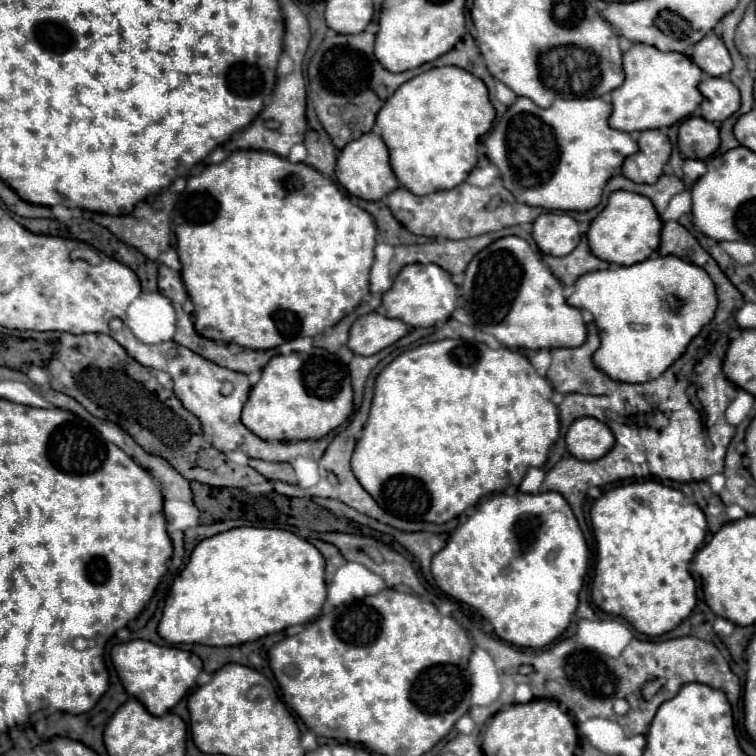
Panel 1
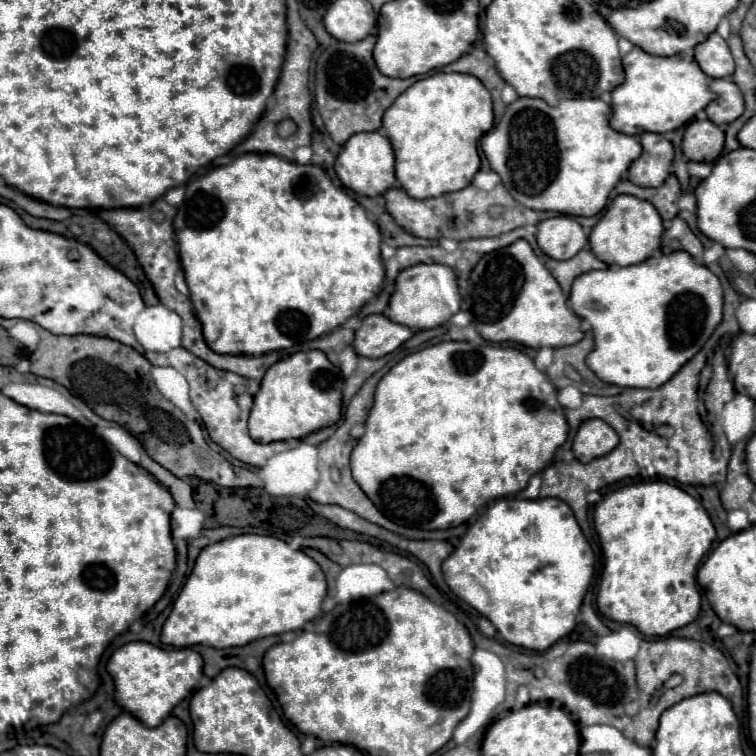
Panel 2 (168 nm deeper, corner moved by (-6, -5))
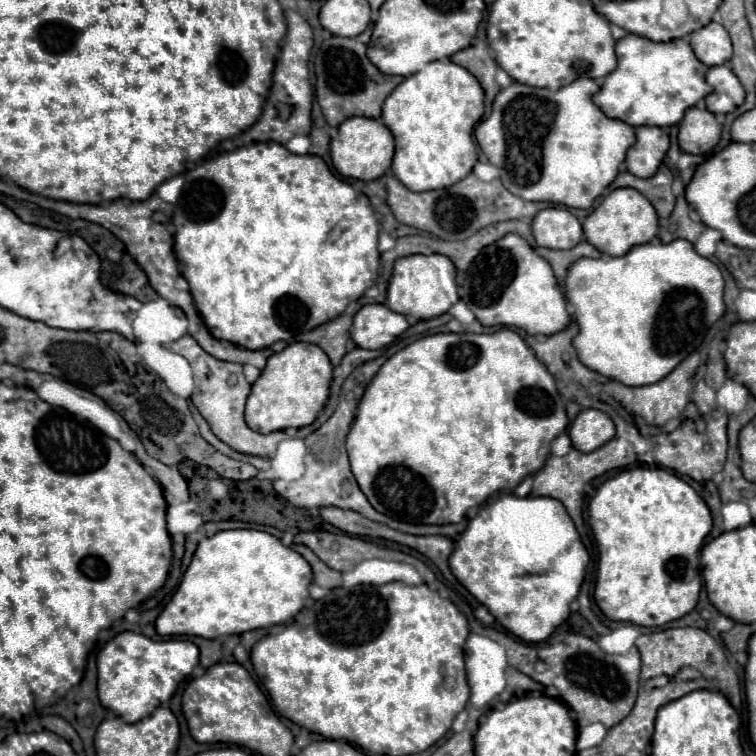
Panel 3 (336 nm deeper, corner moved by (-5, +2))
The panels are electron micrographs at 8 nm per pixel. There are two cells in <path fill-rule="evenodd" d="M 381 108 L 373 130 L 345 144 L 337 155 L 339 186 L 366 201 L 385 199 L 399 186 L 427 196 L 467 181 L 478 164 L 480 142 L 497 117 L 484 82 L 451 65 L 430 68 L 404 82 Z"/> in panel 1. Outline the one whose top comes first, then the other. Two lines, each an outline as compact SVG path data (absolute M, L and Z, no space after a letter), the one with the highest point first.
M451 65L430 68L404 82L381 108L372 131L380 135L387 146L390 166L399 185L417 196L451 190L467 181L468 175L478 164L480 142L493 128L497 117L484 82L468 70Z
M373 131L364 133L358 139L350 141L338 152L335 175L339 186L349 195L366 201L379 201L385 199L399 185L398 179L390 166L388 148L384 145L382 137Z

